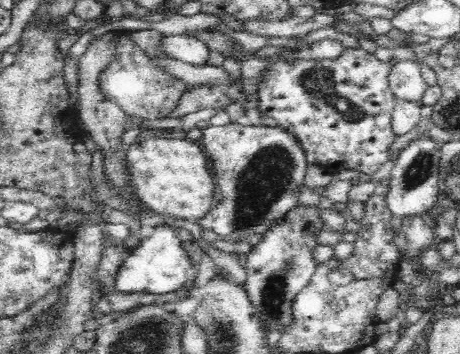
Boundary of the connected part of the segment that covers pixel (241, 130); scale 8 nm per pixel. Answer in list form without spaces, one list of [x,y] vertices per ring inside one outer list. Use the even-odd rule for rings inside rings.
[[[237,123],[209,126],[202,133],[204,153],[212,163],[218,197],[215,198],[214,205],[196,221],[200,227],[210,229],[220,237],[213,245],[226,249],[229,243],[246,241],[246,237],[252,235],[264,236],[271,227],[284,223],[289,211],[299,204],[299,190],[305,185],[307,174],[306,156],[296,137],[280,126],[244,126]]]

